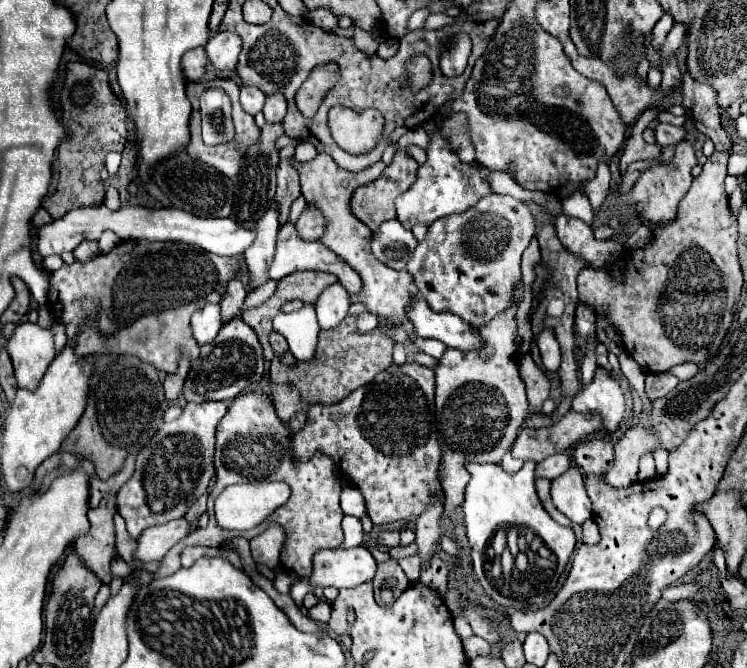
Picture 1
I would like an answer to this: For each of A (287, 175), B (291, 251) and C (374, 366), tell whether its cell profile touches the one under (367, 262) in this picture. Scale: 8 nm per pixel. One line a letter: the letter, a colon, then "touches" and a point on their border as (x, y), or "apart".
A: touches (297, 175)
B: touches (348, 264)
C: touches (389, 333)

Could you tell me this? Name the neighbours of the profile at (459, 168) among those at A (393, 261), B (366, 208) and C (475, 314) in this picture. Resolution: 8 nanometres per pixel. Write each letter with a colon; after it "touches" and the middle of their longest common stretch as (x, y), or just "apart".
A: touches (402, 224)
B: touches (405, 192)
C: touches (460, 212)

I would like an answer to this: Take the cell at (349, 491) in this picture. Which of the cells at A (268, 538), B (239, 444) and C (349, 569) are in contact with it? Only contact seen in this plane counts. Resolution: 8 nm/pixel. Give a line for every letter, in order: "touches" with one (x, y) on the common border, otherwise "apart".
A: apart
B: touches (339, 497)
C: apart

